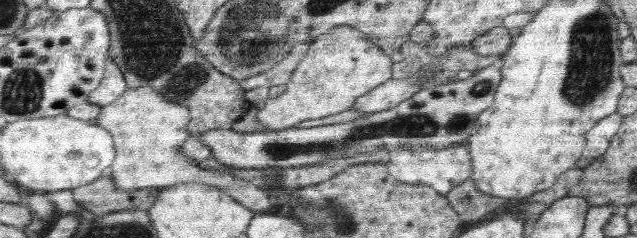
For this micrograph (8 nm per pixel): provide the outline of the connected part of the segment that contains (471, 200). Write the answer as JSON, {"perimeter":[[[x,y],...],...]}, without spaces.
{"perimeter":[[[473,178],[466,179],[453,188],[446,197],[461,221],[484,221],[505,209],[507,200],[479,191]]]}

